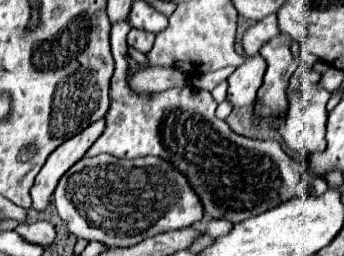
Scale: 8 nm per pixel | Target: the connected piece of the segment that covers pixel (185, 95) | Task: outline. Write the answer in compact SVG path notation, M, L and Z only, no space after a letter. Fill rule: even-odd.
M117 21L111 25L111 51L115 59L115 75L111 79L111 109L107 111L107 127L103 135L89 147L87 157L111 153L119 159L137 159L155 155L179 169L191 189L197 193L203 211L211 219L227 219L231 223L265 213L293 197L307 195L309 187L299 181L307 169L291 159L277 141L247 139L229 129L229 125L215 117L215 99L209 91L195 87L167 89L153 97L133 95L125 83L127 69L127 33L131 23Z

